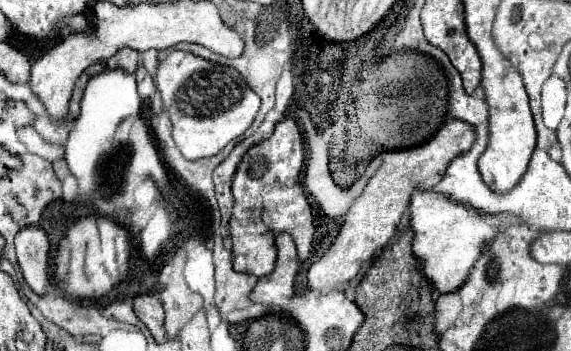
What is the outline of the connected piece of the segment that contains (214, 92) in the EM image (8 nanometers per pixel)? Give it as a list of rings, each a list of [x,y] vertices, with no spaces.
[[[176,50],[162,60],[154,84],[162,94],[164,110],[170,114],[174,142],[188,160],[216,156],[230,140],[240,138],[252,126],[260,108],[260,98],[248,88],[238,70],[202,60],[190,52]]]

